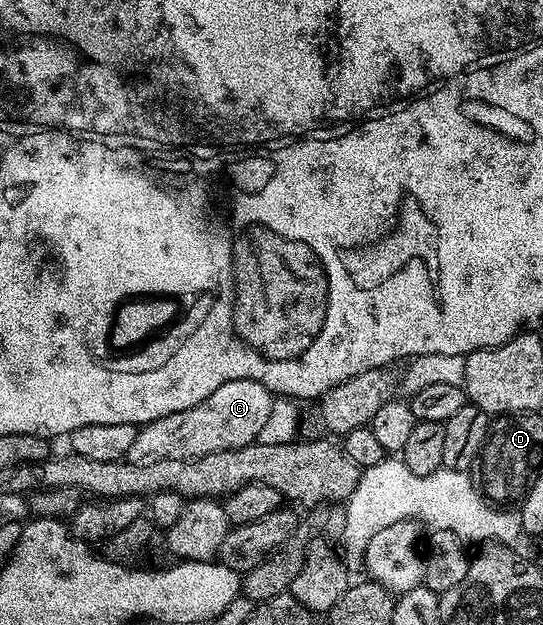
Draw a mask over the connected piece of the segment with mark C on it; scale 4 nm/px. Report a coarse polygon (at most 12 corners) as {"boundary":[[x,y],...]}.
{"boundary":[[221,383],[193,409],[142,424],[126,458],[200,459],[248,447],[272,392]]}

